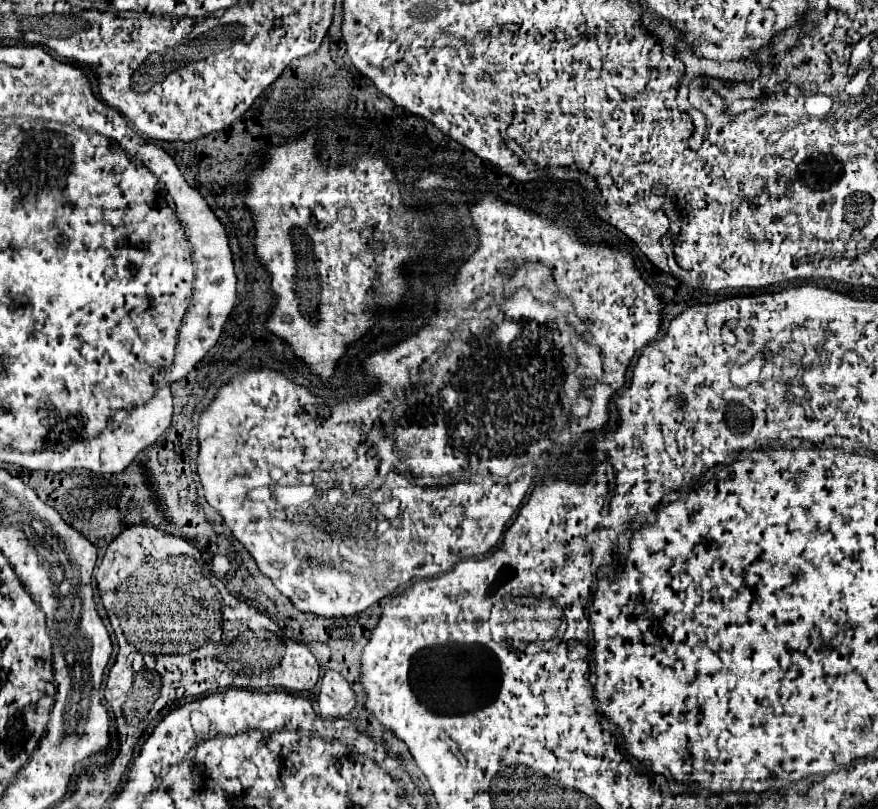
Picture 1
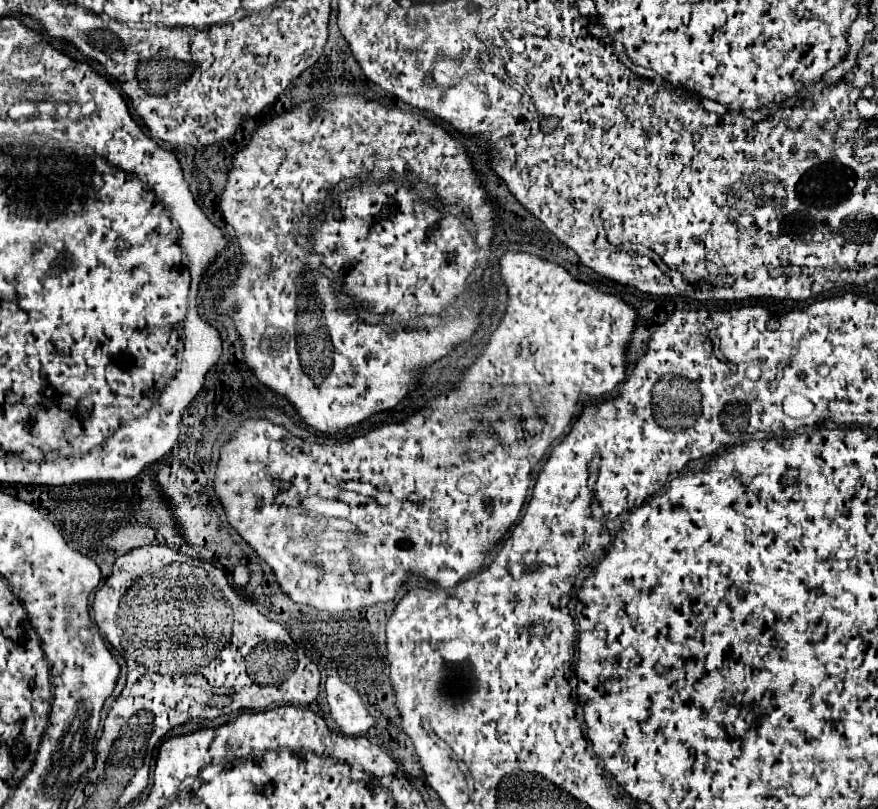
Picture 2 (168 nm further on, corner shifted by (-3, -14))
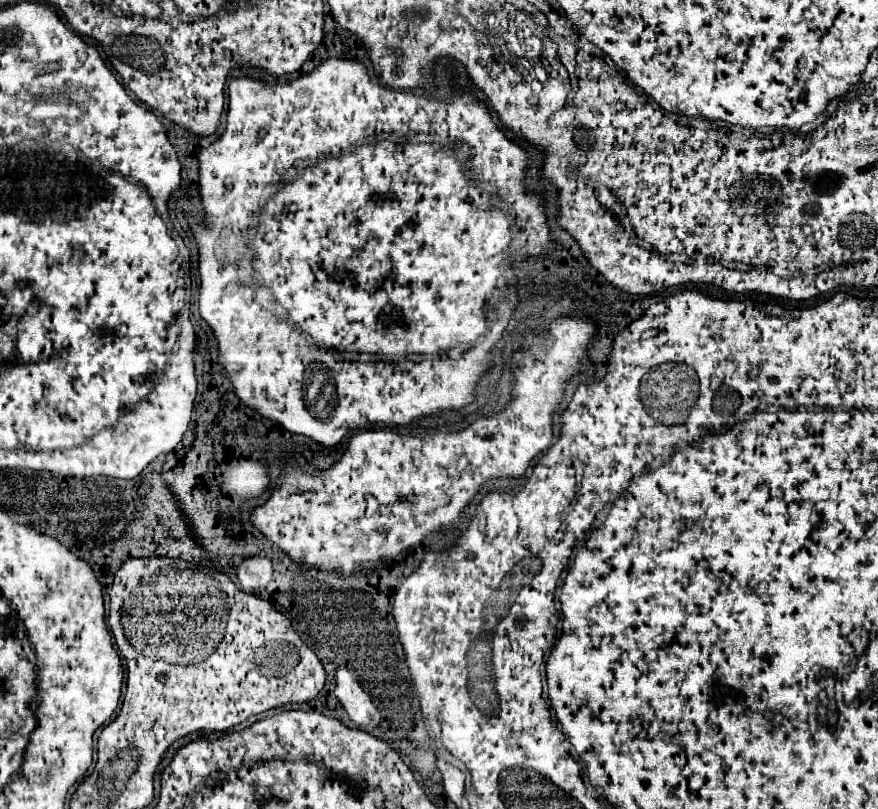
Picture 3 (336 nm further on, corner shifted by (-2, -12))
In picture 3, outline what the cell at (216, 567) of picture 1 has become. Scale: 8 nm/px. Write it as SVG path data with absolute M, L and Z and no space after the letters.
M265 556L247 558L237 568L237 576L245 592L257 592L265 588L271 580L271 574L273 574L273 566L271 566L271 560Z

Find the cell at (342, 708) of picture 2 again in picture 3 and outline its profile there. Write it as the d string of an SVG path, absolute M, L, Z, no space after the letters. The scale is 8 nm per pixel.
M339 668L335 674L335 696L357 728L365 730L379 724L379 712L369 694L363 692L359 682L345 668Z

